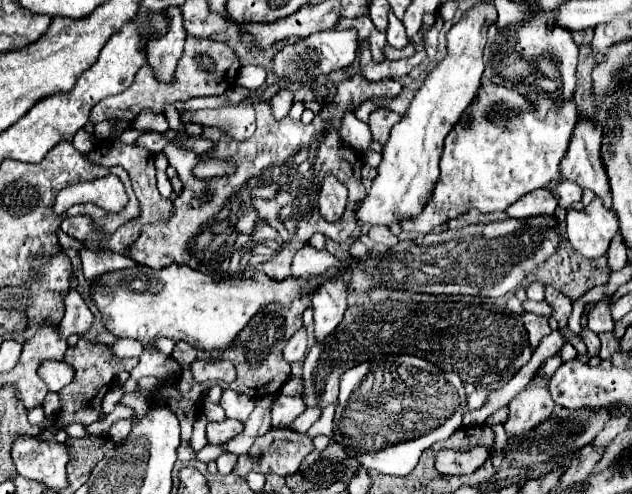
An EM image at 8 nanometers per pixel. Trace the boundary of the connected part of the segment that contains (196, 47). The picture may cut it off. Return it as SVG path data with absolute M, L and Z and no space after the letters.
M188 36L186 44L184 44L184 52L182 58L178 60L178 68L174 72L174 80L172 82L162 82L154 76L154 70L150 64L144 64L144 68L138 70L134 84L118 94L118 96L110 96L104 98L102 102L98 102L92 112L90 112L90 122L102 122L102 120L134 120L140 112L154 112L160 114L164 112L164 106L176 100L190 100L196 96L214 96L214 94L224 94L228 88L232 88L234 80L238 74L238 58L236 54L224 44L224 42L216 42L210 38L194 38Z

